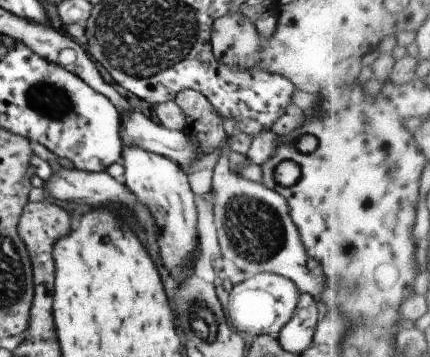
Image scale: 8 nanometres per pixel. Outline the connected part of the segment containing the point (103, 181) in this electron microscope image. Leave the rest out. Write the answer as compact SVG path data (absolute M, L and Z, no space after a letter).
M59 168L56 172L51 172L50 177L42 181L42 189L53 199L57 201L73 201L73 203L82 203L91 208L98 208L105 203L123 203L130 207L136 219L151 235L156 235L156 227L152 222L147 208L136 200L136 197L124 186L123 183L114 180L107 172L86 172L75 168Z

